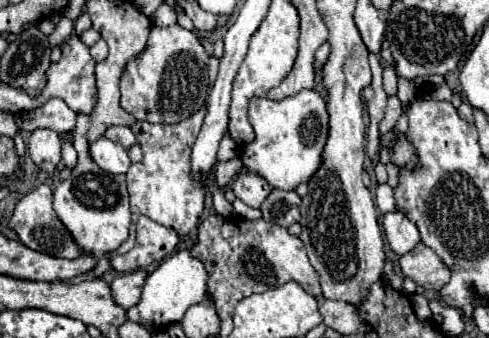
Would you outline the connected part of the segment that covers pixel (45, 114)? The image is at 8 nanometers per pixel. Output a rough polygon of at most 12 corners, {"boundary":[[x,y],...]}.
{"boundary":[[60,98],[16,116],[20,130],[76,126],[76,112]]}

